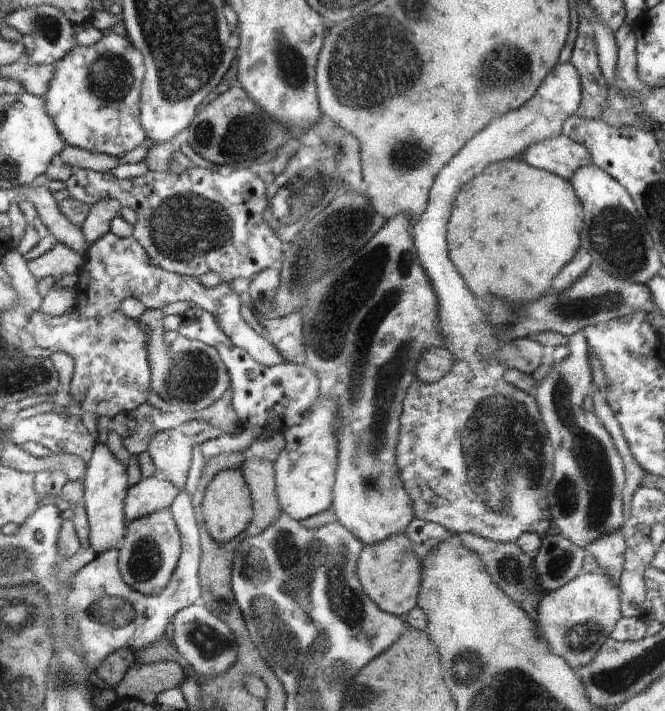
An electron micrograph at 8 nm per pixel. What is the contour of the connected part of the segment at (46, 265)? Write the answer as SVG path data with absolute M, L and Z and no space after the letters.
M58 243L48 252L34 260L27 261L30 272L40 280L47 276L74 274L78 271L83 258L76 255L65 244Z

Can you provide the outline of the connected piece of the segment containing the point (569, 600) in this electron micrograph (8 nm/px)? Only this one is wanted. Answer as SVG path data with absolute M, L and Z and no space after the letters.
M602 570L579 573L558 590L543 592L537 607L536 626L549 644L552 654L563 658L572 668L588 664L610 638L614 625L623 617L621 592L617 584Z

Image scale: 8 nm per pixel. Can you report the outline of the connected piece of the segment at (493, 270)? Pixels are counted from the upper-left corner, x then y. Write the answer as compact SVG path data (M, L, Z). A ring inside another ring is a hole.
M522 158L490 163L470 182L464 183L447 224L450 260L485 309L506 307L518 311L551 290L552 279L576 256L581 246L584 209L569 180L530 166Z

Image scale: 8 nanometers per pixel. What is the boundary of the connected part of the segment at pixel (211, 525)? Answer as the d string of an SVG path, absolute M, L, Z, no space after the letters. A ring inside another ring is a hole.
M242 469L221 470L206 487L201 500L203 519L209 535L218 542L229 541L246 530L254 511L251 492L246 484Z

